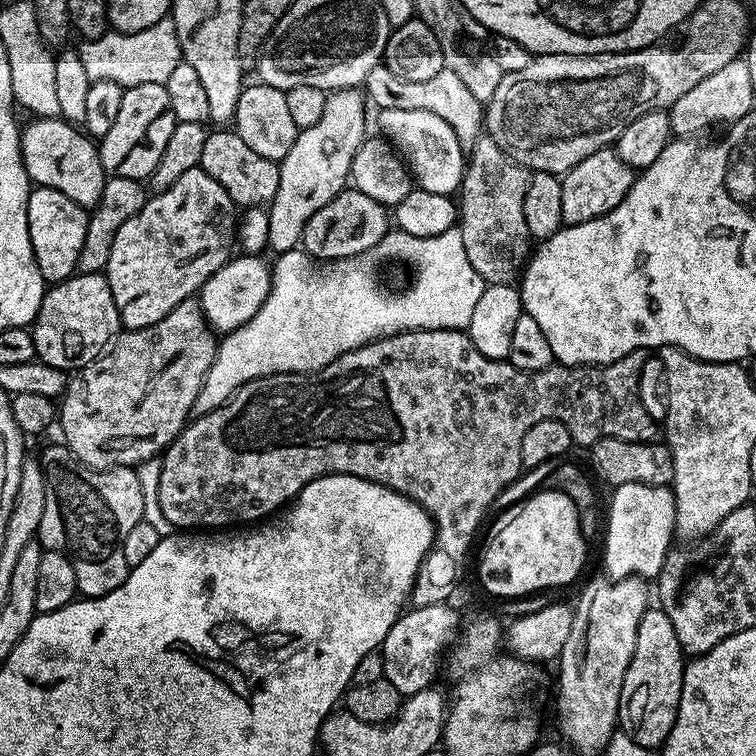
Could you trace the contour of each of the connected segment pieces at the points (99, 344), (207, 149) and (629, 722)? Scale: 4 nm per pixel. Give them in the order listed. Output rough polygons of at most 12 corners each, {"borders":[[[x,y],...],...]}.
{"borders":[[[108,277],[45,291],[30,325],[39,360],[87,368],[121,328]],[[212,130],[199,165],[241,209],[271,204],[280,165],[235,130]],[[659,606],[638,622],[619,727],[659,749],[676,721],[686,653]]]}

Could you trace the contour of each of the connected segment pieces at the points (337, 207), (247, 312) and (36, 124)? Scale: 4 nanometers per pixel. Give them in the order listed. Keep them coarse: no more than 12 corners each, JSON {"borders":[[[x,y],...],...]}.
{"borders":[[[345,187],[306,222],[303,251],[320,262],[363,257],[390,212]],[[237,255],[198,293],[213,332],[254,318],[272,285],[269,261]],[[63,118],[20,133],[29,181],[95,208],[97,141]]]}

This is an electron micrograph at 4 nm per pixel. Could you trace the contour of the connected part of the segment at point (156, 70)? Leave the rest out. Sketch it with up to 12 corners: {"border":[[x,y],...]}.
{"border":[[171,18],[108,30],[77,52],[92,82],[167,84],[182,62]]}

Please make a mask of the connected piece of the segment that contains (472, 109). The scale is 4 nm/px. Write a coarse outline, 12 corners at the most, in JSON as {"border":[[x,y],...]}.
{"border":[[383,62],[362,85],[377,109],[430,110],[464,150],[482,134],[484,108],[444,67],[406,82]]}

